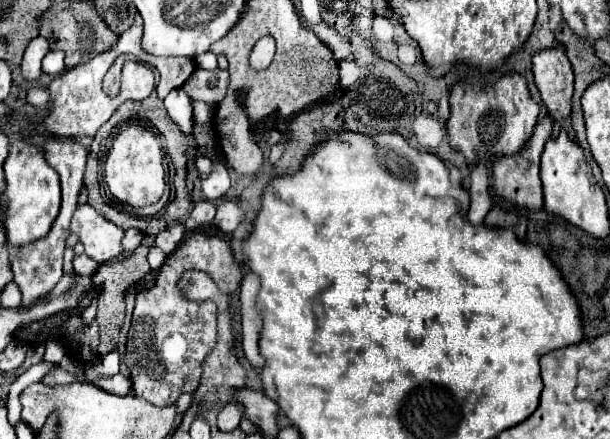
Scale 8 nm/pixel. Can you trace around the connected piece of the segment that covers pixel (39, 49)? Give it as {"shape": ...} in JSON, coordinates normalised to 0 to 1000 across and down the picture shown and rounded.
{"shape":[[[57,84],[44,112],[41,112],[41,125],[38,125],[38,144],[34,144],[34,157],[38,157],[38,175],[48,180],[48,185],[57,185],[64,180],[70,166],[67,166],[67,139],[70,130],[80,121],[80,93],[74,84]]]}

